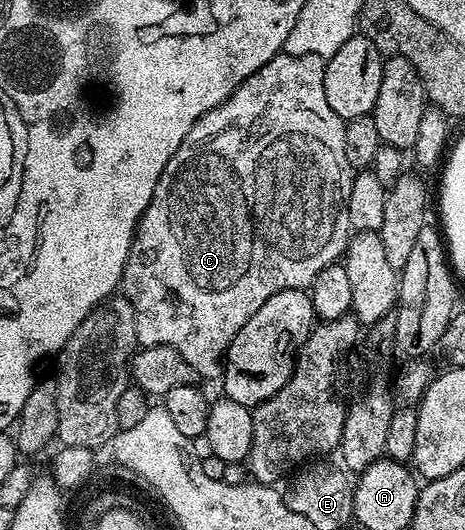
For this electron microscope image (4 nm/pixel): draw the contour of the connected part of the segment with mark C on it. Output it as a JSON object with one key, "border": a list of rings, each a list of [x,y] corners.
{"border":[[[280,53],[272,57],[257,73],[253,73],[244,83],[228,97],[224,103],[217,105],[209,113],[205,113],[189,129],[185,141],[169,157],[169,165],[161,173],[157,181],[157,189],[153,189],[153,197],[139,218],[135,227],[135,240],[131,242],[127,264],[123,270],[122,290],[127,290],[126,298],[132,301],[133,311],[141,311],[145,315],[163,315],[163,307],[171,309],[169,313],[169,327],[163,325],[161,333],[157,329],[157,337],[161,337],[160,346],[172,347],[179,341],[183,351],[178,358],[199,357],[199,368],[196,371],[200,380],[218,380],[223,374],[224,359],[239,330],[273,297],[273,293],[281,293],[285,289],[302,291],[310,288],[311,282],[330,263],[342,260],[347,250],[347,240],[352,238],[353,232],[349,221],[349,193],[353,169],[349,165],[349,157],[345,157],[345,121],[329,109],[329,101],[325,101],[325,69],[327,64],[321,55],[288,55]]]}

